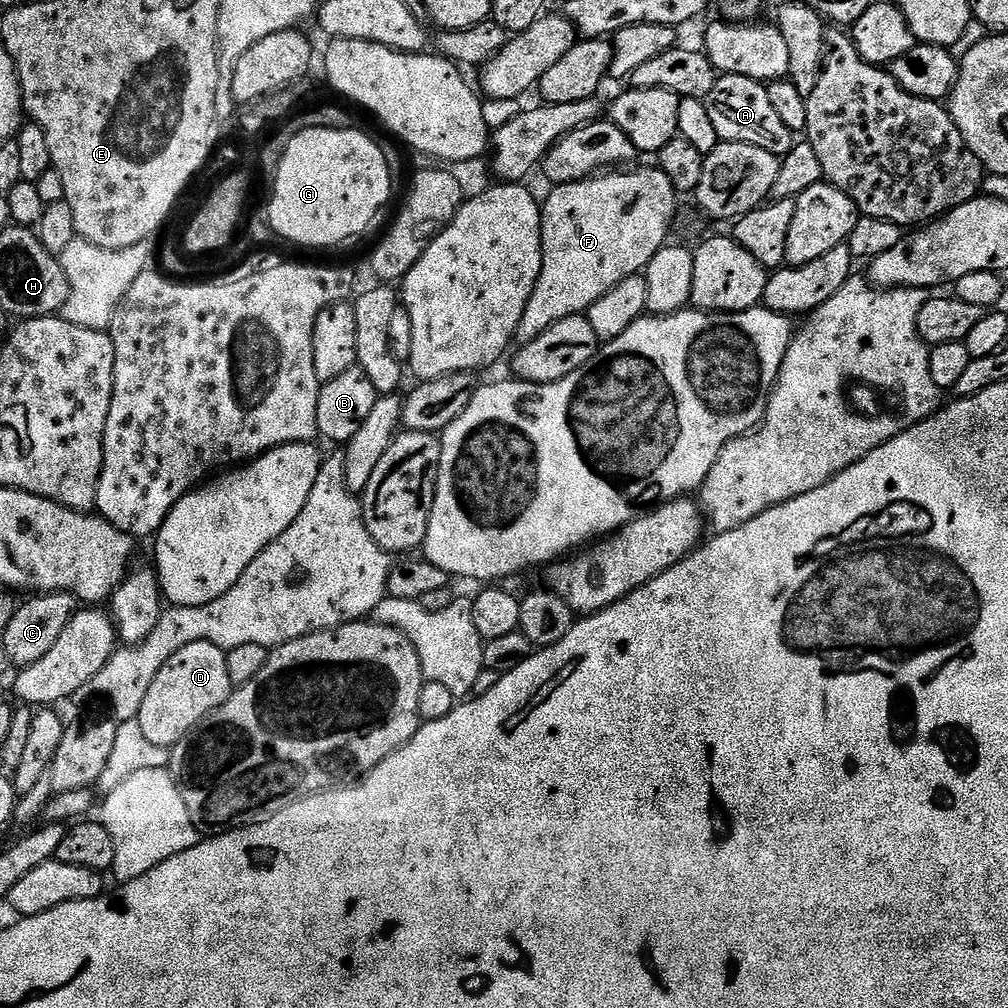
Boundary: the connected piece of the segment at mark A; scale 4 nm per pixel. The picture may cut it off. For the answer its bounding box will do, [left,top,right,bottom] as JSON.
[706,75,794,158]

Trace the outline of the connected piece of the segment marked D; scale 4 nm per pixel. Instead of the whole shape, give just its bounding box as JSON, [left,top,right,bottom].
[138,642,234,749]

